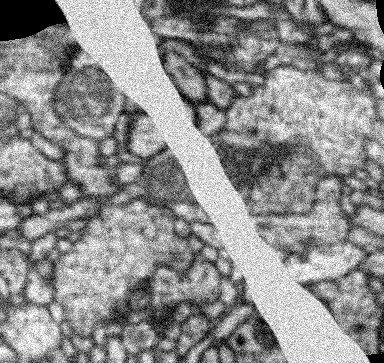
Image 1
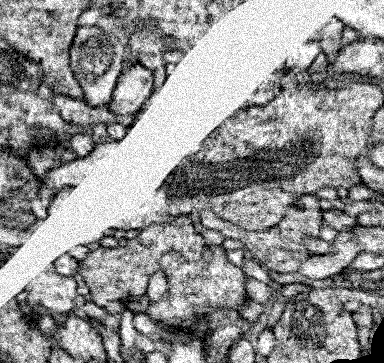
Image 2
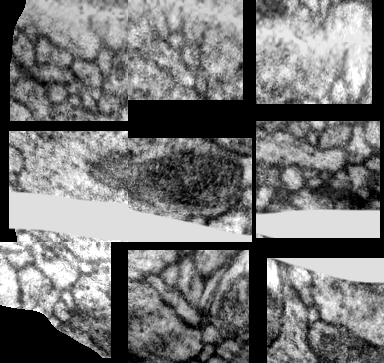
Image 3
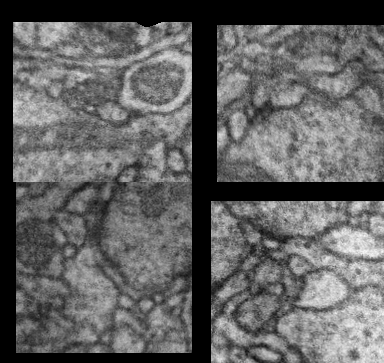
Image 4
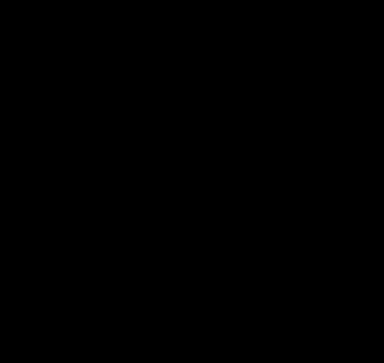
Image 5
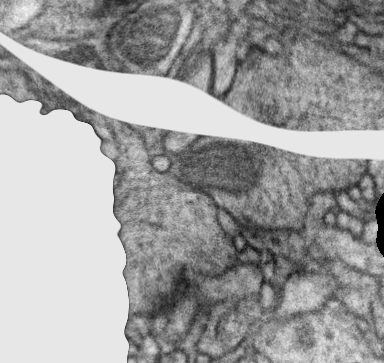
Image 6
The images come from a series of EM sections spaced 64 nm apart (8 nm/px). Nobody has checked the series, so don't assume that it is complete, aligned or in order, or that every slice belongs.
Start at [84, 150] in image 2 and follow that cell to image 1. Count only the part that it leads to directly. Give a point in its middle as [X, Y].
[69, 193]

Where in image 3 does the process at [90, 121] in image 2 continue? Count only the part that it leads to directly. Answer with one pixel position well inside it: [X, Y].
[300, 274]

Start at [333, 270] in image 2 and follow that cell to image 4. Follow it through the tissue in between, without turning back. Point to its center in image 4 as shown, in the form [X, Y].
[324, 288]

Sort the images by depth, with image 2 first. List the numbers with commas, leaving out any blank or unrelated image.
2, 3, 1, 6, 4

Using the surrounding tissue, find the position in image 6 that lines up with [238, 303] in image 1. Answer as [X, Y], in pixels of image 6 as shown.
[277, 311]

